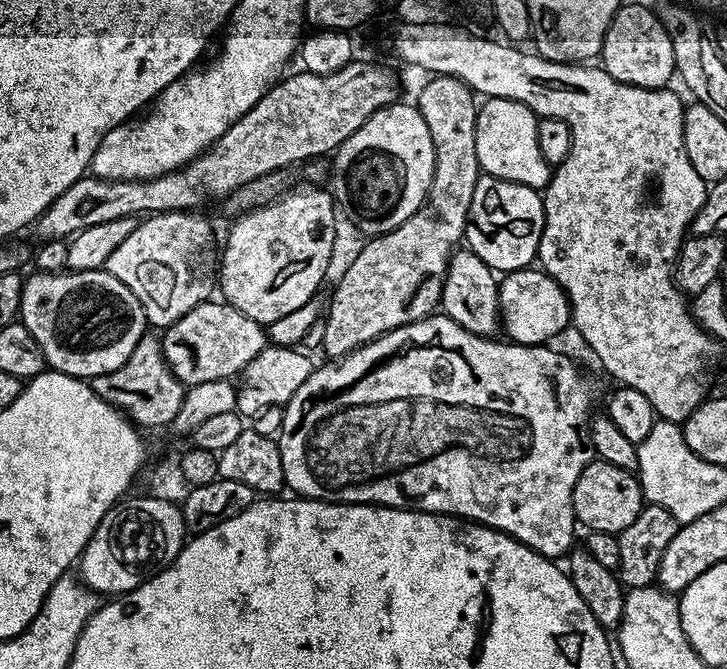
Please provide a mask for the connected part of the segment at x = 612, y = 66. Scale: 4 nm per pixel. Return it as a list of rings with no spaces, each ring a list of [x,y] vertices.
[[[628,2],[621,3],[619,10],[614,14],[606,30],[606,38],[599,59],[602,61],[604,71],[611,74],[618,82],[639,88],[663,88],[669,83],[668,79],[673,79],[676,70],[674,46],[670,42],[670,34],[664,29],[663,19],[640,4],[628,4]]]

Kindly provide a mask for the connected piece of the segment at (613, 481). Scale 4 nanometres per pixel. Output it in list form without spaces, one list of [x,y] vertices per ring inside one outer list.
[[[599,458],[582,470],[578,482],[574,486],[574,514],[581,525],[585,524],[588,532],[620,533],[623,528],[630,526],[634,518],[638,518],[641,508],[646,501],[640,480],[635,471],[627,472],[618,466],[610,466],[610,462]]]

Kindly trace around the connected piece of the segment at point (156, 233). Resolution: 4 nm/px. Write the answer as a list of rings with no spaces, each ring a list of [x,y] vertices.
[[[195,211],[186,212],[162,212],[159,214],[149,215],[141,219],[136,225],[134,234],[110,254],[106,271],[118,282],[125,284],[134,295],[144,305],[144,315],[149,325],[157,324],[160,330],[173,324],[178,318],[182,318],[194,306],[205,303],[208,296],[218,284],[218,240],[212,233],[212,228],[203,220],[202,217],[196,216]]]

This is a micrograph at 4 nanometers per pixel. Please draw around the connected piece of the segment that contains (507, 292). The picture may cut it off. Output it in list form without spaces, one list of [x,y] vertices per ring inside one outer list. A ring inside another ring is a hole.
[[[536,266],[519,268],[517,272],[507,273],[499,281],[500,285],[500,323],[502,332],[514,344],[547,345],[565,327],[569,327],[572,308],[568,296],[550,278]]]

